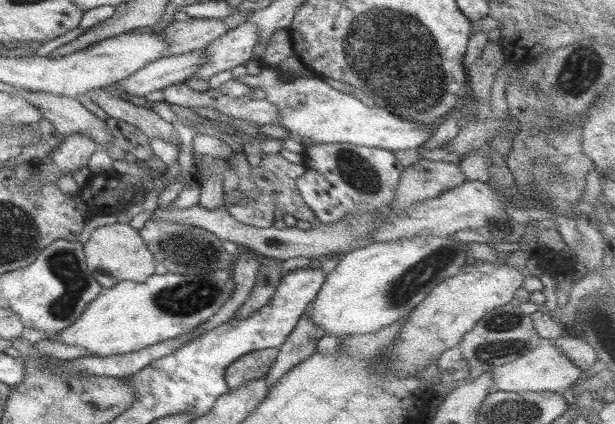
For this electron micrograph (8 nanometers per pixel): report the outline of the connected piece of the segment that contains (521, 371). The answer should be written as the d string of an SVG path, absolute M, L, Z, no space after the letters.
M544 340L542 344L528 350L525 354L496 366L492 369L491 392L553 392L563 394L568 387L580 382L582 370L577 368L566 356L563 356L551 340Z

